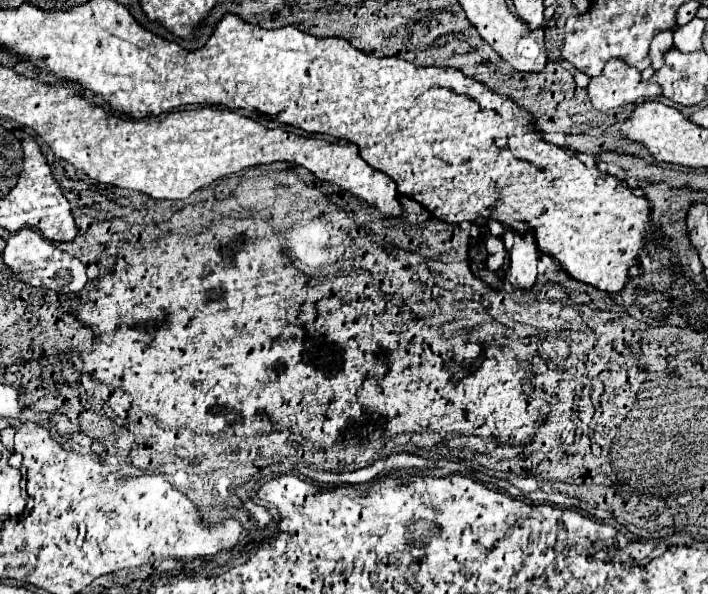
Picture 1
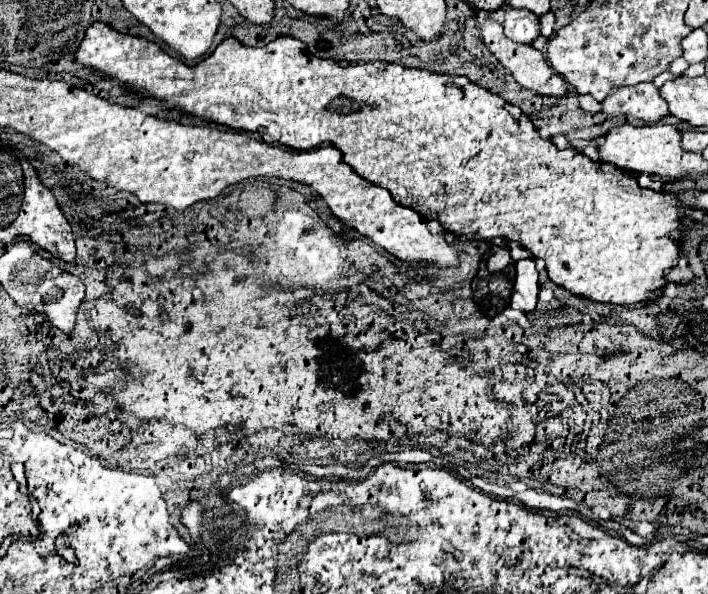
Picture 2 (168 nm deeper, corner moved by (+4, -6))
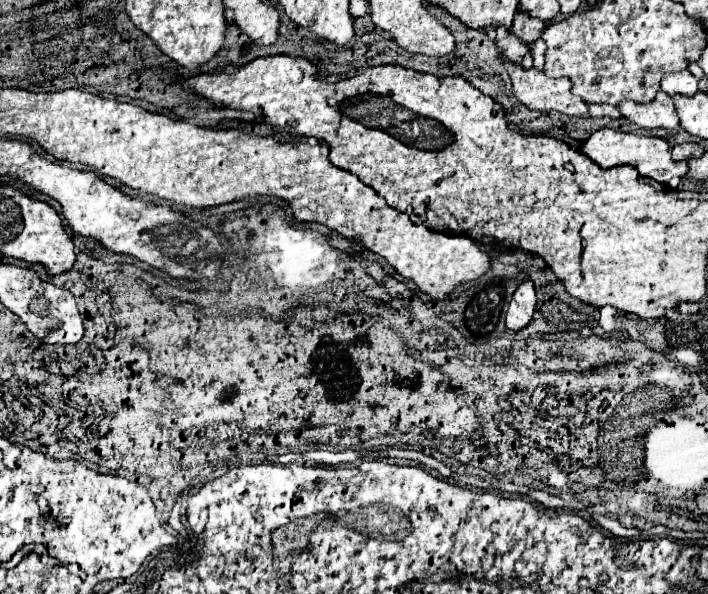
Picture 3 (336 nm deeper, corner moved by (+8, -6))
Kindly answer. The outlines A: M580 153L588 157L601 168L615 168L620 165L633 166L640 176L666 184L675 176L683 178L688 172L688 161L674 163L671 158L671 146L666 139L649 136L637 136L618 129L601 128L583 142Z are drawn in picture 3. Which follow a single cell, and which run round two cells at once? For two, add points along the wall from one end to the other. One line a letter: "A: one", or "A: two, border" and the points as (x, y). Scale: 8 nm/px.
A: one

